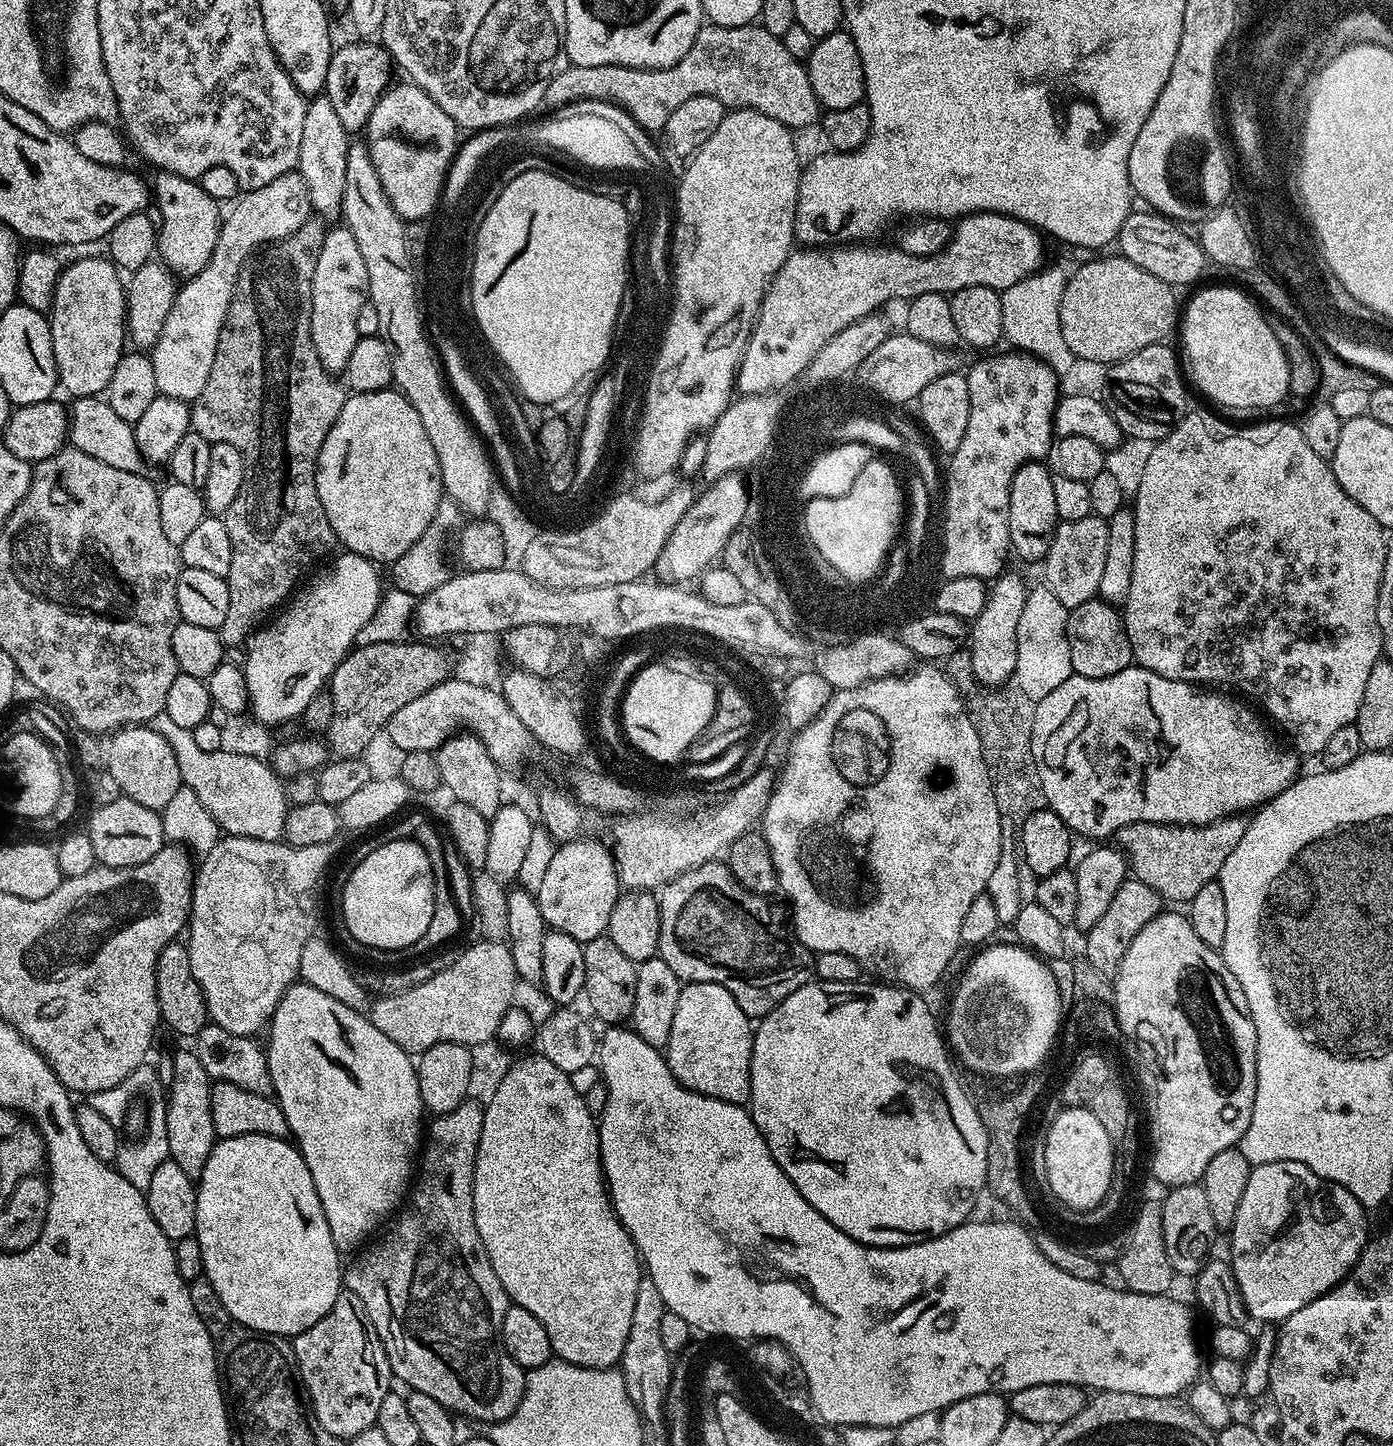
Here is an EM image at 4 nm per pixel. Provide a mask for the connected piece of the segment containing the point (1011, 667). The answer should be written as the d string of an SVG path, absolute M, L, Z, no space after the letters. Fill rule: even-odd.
M1011 570L991 581L988 588L986 606L970 628L970 649L977 685L988 690L996 690L1013 679L1018 662L1018 618L1022 618L1022 606L1026 606L1029 585Z

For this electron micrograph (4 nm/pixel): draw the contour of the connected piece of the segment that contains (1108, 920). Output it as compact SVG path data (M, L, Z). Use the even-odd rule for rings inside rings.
M1135 878L1124 880L1122 886L1118 886L1118 894L1114 894L1106 914L1102 914L1102 918L1098 918L1098 922L1094 922L1094 926L1086 934L1085 940L1088 941L1084 944L1084 952L1088 955L1085 956L1087 963L1092 964L1094 970L1101 975L1115 977L1130 942L1134 942L1134 934L1138 934L1138 930L1142 930L1146 922L1159 916L1161 911L1162 897L1150 890L1146 882Z

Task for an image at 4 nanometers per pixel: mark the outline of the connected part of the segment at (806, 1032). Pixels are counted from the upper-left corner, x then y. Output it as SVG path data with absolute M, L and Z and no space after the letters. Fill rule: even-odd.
M813 979L794 990L794 994L790 994L777 1008L763 1016L755 1025L752 1037L750 1111L752 1121L758 1126L762 1138L766 1138L766 1146L770 1146L770 1154L774 1154L774 1162L778 1162L786 1178L794 1182L798 1194L802 1194L802 1198L806 1198L806 1202L810 1202L810 1206L822 1214L822 1218L834 1222L842 1234L868 1244L871 1248L905 1248L907 1244L933 1240L935 1236L946 1234L969 1219L976 1196L986 1188L987 1132L983 1128L979 1107L974 1100L972 1104L971 1098L964 1093L964 1088L952 1069L953 1061L941 1025L940 1028L936 1025L927 1002L920 997L923 995L891 983L864 983Z

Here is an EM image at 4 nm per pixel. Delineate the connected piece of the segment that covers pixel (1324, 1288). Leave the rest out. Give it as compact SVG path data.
M1270 1162L1255 1165L1250 1174L1250 1182L1246 1182L1246 1190L1242 1190L1242 1199L1238 1201L1238 1214L1234 1214L1234 1222L1230 1229L1232 1235L1230 1263L1234 1278L1238 1282L1238 1290L1242 1294L1245 1313L1256 1320L1264 1320L1260 1322L1283 1322L1286 1318L1290 1318L1290 1314L1294 1314L1294 1310L1302 1310L1302 1306L1314 1302L1314 1298L1326 1294L1335 1284L1341 1284L1348 1277L1348 1271L1356 1265L1362 1250L1369 1242L1368 1216L1369 1213L1358 1202L1358 1198L1350 1194L1350 1190L1324 1180L1318 1174L1314 1174L1314 1170L1302 1166L1302 1162Z

